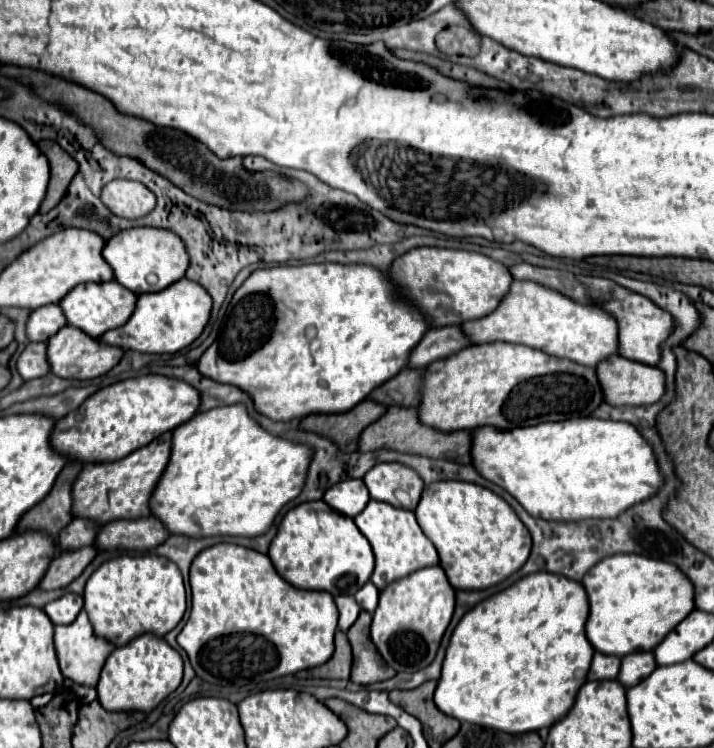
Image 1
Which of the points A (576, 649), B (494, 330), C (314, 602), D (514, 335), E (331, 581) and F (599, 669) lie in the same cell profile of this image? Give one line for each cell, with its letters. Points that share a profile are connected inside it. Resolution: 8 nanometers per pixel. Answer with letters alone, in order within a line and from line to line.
A
B D
C
E
F

